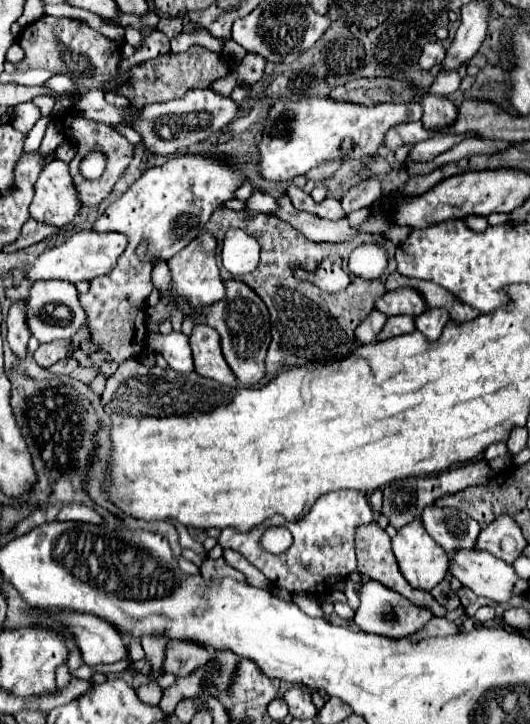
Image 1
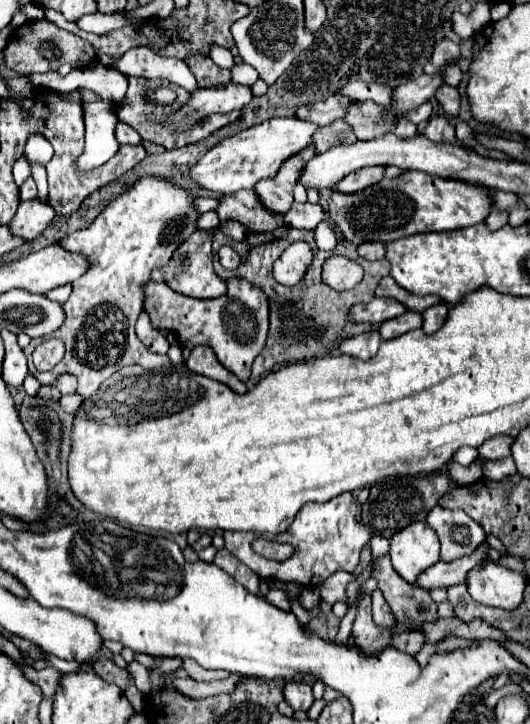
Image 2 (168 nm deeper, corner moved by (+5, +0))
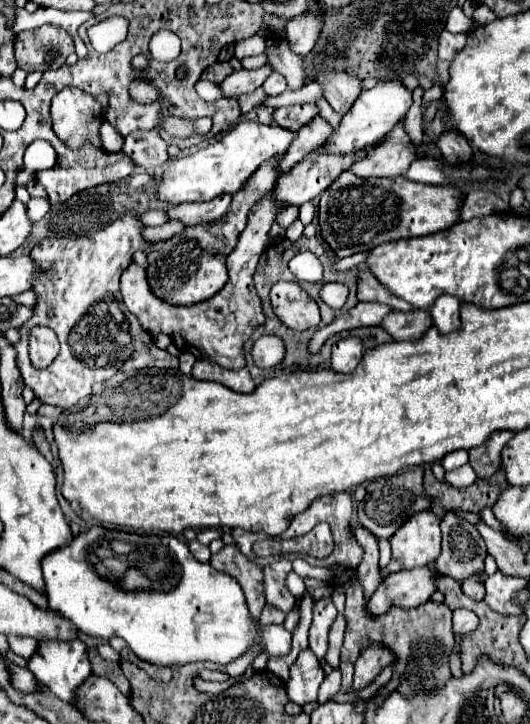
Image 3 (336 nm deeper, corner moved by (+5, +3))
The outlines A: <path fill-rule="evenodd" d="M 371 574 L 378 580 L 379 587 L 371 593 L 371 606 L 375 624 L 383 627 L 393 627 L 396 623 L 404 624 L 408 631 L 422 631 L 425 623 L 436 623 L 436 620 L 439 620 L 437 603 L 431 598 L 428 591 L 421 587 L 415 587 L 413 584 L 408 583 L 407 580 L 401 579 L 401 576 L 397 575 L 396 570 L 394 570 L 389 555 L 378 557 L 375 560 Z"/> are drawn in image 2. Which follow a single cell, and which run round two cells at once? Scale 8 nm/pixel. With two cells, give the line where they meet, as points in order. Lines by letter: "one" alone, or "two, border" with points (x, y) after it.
A: two, border (379, 588), (390, 608), (395, 623)

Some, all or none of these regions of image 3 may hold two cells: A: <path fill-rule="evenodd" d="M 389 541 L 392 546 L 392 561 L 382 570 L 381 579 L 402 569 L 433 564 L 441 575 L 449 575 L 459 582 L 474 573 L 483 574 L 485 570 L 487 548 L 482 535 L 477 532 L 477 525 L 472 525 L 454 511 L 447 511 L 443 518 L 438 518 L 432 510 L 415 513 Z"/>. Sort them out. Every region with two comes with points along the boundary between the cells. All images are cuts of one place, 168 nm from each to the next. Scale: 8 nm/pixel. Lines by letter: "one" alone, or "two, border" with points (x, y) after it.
A: two, border (441, 518), (440, 552), (433, 563)

